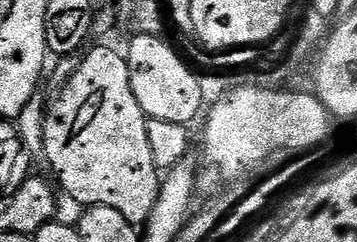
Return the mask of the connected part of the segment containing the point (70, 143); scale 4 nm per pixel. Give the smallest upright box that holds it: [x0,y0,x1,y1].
[43,48,162,226]

